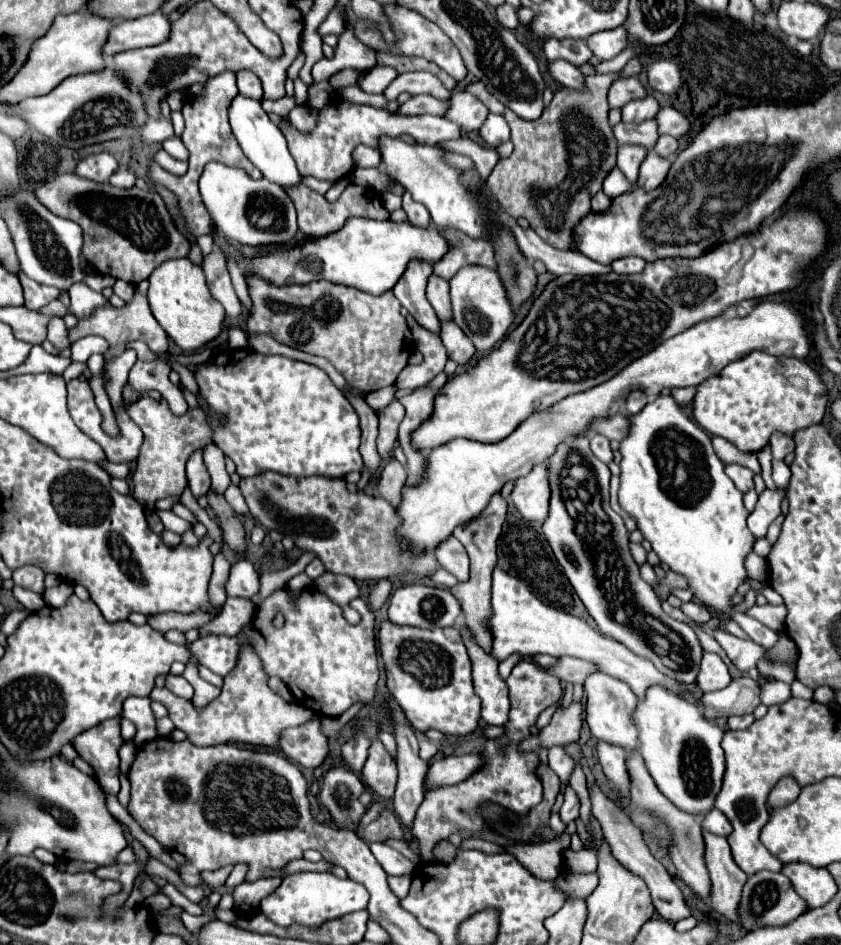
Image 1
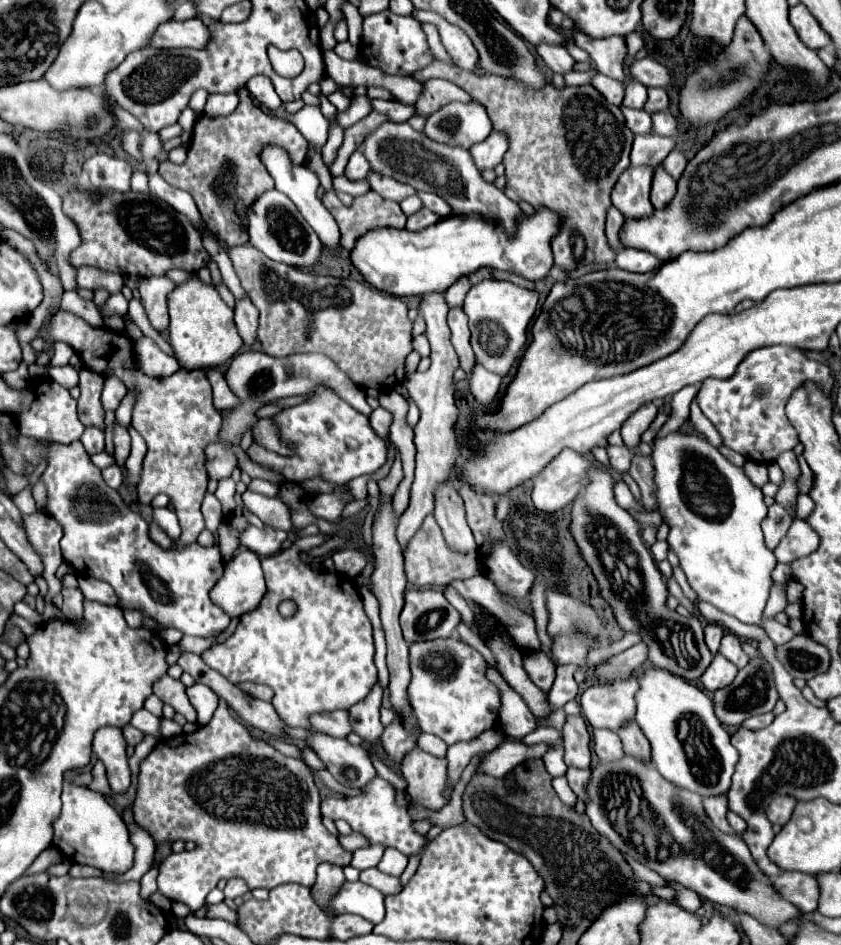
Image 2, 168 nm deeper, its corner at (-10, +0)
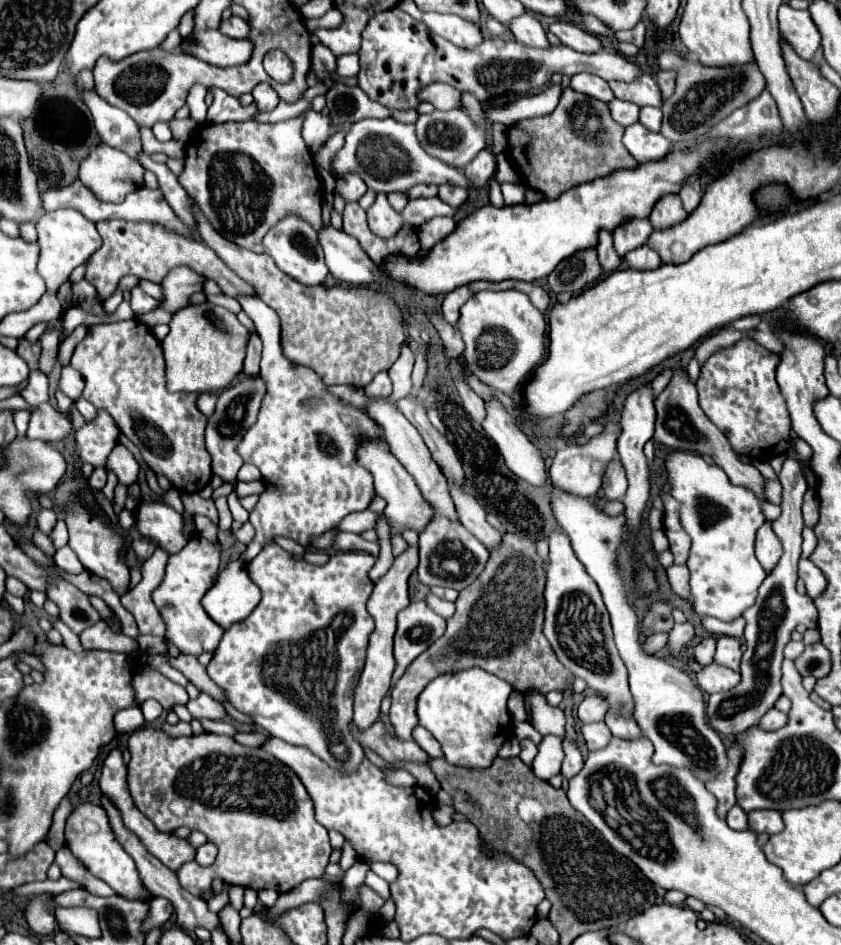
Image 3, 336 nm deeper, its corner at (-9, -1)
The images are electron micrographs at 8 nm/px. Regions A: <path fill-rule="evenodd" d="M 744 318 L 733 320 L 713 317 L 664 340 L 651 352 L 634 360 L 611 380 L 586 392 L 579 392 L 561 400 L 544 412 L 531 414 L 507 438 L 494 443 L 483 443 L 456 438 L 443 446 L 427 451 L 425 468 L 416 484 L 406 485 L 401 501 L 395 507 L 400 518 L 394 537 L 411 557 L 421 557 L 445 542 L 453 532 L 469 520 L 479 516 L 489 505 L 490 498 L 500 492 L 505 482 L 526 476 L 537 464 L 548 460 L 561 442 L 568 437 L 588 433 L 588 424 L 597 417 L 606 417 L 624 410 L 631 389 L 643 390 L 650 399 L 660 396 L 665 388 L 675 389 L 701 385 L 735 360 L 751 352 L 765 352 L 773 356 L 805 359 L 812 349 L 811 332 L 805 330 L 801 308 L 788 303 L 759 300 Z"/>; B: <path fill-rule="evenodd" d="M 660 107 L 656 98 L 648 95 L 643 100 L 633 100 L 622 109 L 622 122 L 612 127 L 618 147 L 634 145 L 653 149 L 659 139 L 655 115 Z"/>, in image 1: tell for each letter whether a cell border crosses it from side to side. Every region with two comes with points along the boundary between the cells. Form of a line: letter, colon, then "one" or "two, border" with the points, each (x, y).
A: one
B: two, border (654, 118), (650, 117), (638, 123), (624, 123), (622, 120)

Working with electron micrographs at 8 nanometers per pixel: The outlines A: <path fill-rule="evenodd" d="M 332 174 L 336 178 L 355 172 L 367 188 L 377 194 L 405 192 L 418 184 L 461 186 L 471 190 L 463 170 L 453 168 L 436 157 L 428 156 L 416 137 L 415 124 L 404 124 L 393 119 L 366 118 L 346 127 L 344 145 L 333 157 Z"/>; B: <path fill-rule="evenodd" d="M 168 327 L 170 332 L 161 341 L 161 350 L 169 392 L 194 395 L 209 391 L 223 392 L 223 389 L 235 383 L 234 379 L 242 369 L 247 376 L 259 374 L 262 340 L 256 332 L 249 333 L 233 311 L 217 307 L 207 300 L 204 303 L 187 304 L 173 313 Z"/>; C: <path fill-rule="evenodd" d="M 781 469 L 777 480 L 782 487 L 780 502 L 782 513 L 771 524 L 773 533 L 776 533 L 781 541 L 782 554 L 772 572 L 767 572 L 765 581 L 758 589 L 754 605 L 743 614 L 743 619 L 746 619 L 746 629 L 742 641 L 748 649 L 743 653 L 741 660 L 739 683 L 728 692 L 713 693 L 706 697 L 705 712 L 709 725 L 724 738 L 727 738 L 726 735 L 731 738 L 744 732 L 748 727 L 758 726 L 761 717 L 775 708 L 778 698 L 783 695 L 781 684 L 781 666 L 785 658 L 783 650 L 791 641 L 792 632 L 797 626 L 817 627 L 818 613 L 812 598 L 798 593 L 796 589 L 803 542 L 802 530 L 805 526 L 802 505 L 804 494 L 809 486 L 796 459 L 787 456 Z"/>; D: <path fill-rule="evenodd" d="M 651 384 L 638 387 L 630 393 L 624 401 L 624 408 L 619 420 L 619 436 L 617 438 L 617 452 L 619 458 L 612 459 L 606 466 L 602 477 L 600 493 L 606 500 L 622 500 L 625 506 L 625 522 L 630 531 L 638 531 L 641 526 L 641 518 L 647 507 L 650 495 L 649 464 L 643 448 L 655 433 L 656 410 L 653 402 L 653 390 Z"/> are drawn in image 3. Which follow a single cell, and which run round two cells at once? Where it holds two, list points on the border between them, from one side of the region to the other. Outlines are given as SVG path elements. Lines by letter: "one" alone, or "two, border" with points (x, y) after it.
A: one
B: two, border (249, 333), (242, 361), (243, 368)
C: one
D: two, border (619, 458), (623, 465), (627, 483), (622, 499)

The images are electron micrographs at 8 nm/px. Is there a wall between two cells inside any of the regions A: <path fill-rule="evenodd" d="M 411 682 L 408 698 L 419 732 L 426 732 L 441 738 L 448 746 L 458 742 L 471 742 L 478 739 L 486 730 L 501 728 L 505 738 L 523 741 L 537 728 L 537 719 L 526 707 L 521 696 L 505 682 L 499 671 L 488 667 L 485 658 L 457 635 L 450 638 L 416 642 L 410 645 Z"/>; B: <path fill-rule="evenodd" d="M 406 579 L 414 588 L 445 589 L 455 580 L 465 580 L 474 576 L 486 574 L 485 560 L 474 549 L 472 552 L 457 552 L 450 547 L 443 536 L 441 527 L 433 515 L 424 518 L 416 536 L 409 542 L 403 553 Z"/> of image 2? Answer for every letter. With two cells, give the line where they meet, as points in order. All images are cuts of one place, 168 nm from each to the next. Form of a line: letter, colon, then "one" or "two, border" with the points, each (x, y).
A: two, border (487, 666), (485, 675), (496, 685), (500, 692), (500, 709), (497, 719), (499, 727)
B: one

